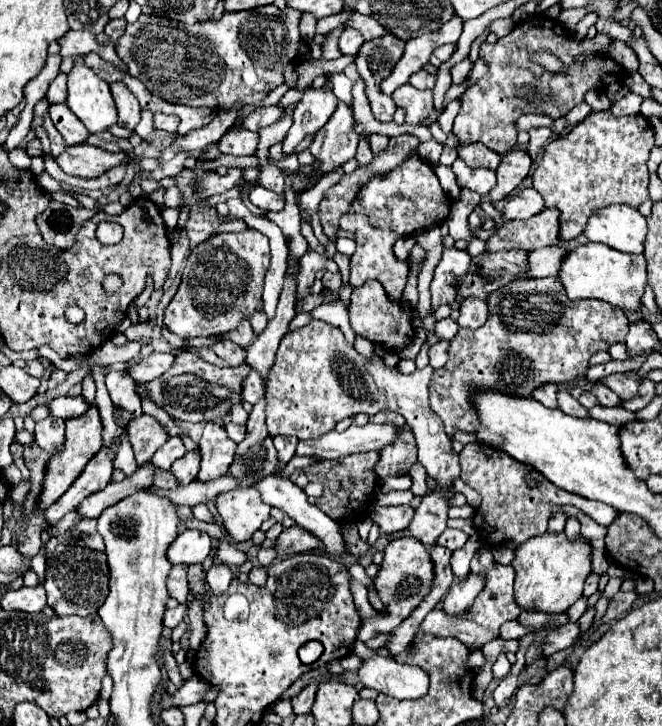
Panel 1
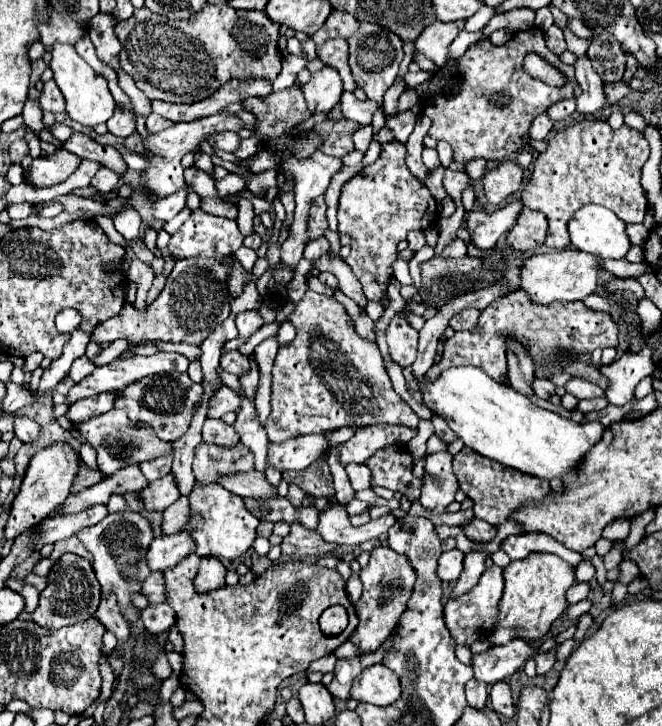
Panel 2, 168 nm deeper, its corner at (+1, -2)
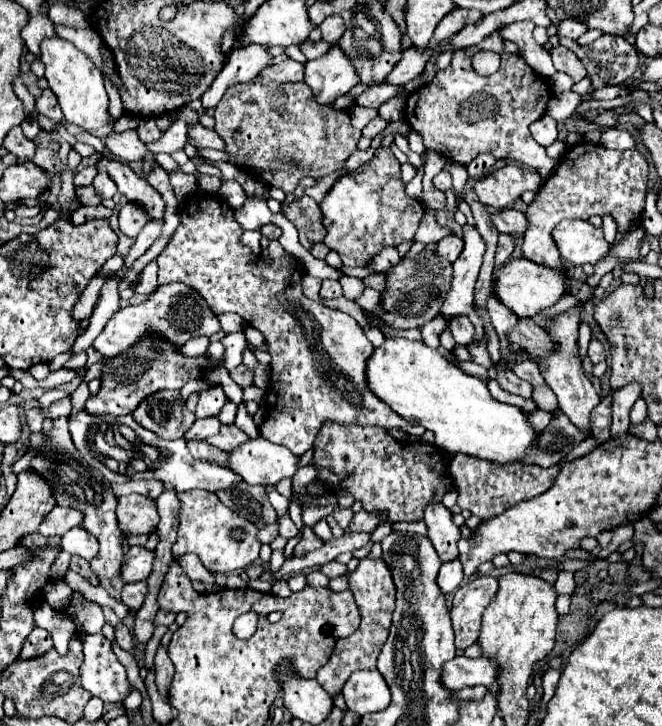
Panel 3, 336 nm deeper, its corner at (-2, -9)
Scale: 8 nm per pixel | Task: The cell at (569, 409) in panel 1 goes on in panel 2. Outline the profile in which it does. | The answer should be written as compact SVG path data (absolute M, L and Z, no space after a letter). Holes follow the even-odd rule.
M537 378L537 380L533 380L533 384L535 384L535 392L539 398L549 400L555 394L555 384L547 378Z

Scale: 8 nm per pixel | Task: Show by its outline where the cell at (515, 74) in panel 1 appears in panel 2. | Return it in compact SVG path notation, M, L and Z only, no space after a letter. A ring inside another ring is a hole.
M541 28L521 30L503 46L495 46L489 40L479 40L459 58L459 66L463 86L457 96L439 94L425 98L425 114L433 120L429 136L435 140L447 140L453 148L453 160L457 162L467 162L473 158L505 160L509 154L523 148L521 138L527 136L533 118L543 114L551 104L573 98L575 86L579 86L573 74L575 68L563 64L561 58L547 48L545 32ZM527 52L537 52L563 70L567 84L557 88L531 78L523 70L523 56Z

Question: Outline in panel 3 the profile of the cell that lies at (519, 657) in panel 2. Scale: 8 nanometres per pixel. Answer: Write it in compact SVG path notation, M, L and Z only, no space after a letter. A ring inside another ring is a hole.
M454 657L448 663L444 663L440 673L440 683L452 691L462 687L476 687L476 685L490 685L496 683L498 667L490 663L490 659L478 657Z

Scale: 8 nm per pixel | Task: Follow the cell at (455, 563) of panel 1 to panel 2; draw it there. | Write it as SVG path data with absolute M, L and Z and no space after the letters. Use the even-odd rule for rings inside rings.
M449 550L449 552L443 552L441 558L439 558L439 578L443 582L455 582L459 576L461 576L461 570L463 570L463 552L461 550Z

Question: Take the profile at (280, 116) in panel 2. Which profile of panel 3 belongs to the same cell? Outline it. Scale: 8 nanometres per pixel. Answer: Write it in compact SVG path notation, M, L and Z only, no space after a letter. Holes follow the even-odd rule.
M254 77L248 83L236 83L226 89L224 97L216 105L214 119L214 129L226 145L224 153L230 157L228 163L270 187L282 189L286 194L296 189L302 177L324 177L340 169L350 153L358 149L356 143L362 137L362 133L350 125L348 111L338 111L332 105L320 105L304 81L262 85L260 77Z

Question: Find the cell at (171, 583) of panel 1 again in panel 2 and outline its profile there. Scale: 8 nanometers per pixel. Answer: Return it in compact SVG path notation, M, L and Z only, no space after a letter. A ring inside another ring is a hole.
M153 572L153 576L149 576L149 580L145 580L141 592L149 598L151 604L167 602L167 586L165 586L163 572Z

